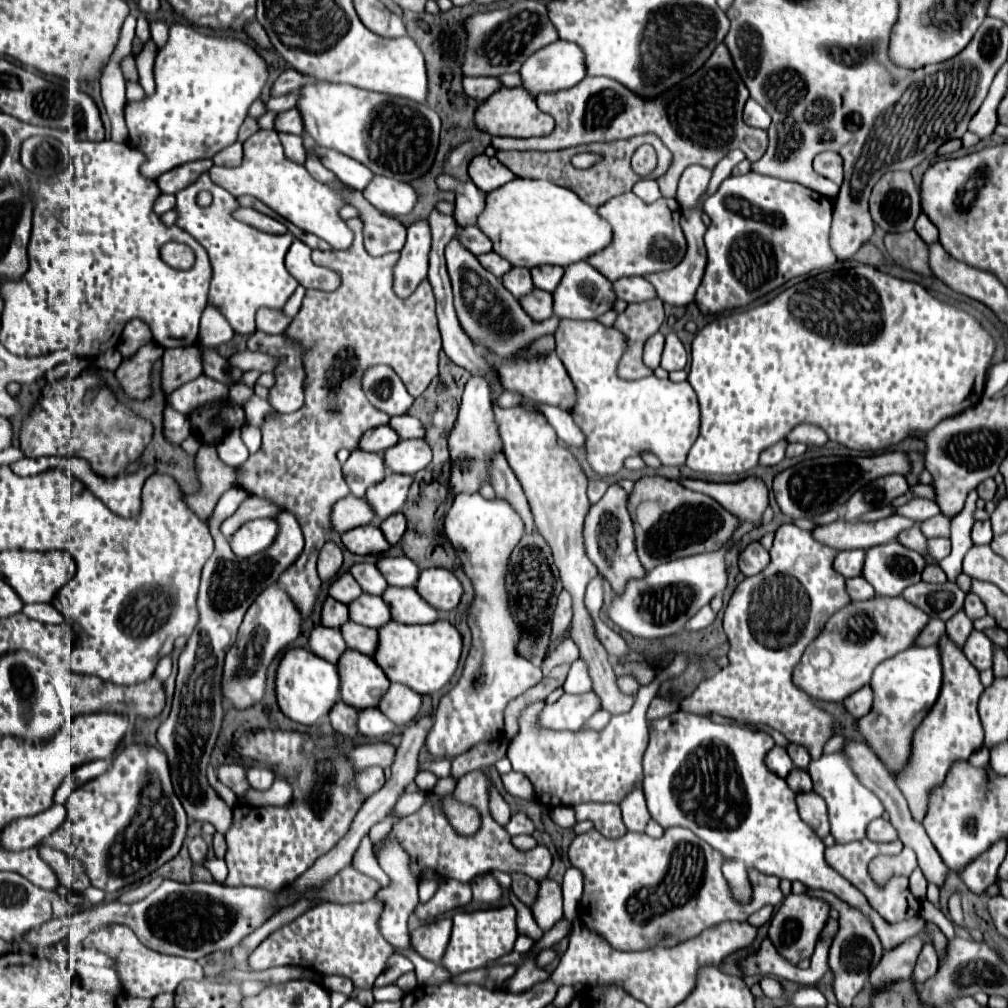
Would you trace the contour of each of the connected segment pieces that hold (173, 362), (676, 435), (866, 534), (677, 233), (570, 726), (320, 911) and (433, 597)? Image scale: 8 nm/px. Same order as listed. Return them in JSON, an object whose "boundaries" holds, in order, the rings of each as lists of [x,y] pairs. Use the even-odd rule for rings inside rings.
{"boundaries":[[[[197,345],[165,349],[163,359],[161,359],[163,361],[163,373],[161,373],[163,391],[169,393],[177,389],[179,385],[203,375],[201,355],[203,353]]],[[[563,319],[561,327],[557,329],[555,341],[557,341],[557,355],[563,361],[577,391],[577,401],[571,409],[571,417],[585,435],[585,445],[583,445],[585,457],[589,467],[597,475],[601,477],[615,475],[623,469],[623,463],[627,457],[639,457],[643,453],[653,453],[663,465],[685,463],[689,447],[695,443],[699,435],[699,403],[697,403],[693,387],[687,381],[683,383],[661,381],[655,375],[649,375],[637,381],[621,379],[617,373],[617,367],[619,367],[621,355],[627,349],[627,339],[615,327],[605,327],[599,321],[581,323],[581,321]]],[[[891,515],[887,519],[875,523],[849,523],[849,521],[835,521],[829,525],[819,525],[813,535],[821,539],[821,543],[831,545],[837,551],[845,549],[871,549],[875,545],[891,543],[897,535],[905,529],[915,525],[913,519],[903,515]]],[[[625,193],[597,209],[601,217],[613,227],[613,243],[609,249],[601,251],[601,255],[593,255],[589,263],[597,267],[603,275],[617,281],[621,277],[631,275],[649,275],[657,271],[673,269],[681,263],[687,251],[687,241],[681,229],[681,207],[675,199],[659,199],[657,203],[645,205],[637,195]]],[[[593,691],[583,695],[563,695],[557,703],[547,705],[541,715],[539,723],[545,729],[567,729],[567,731],[579,731],[581,725],[597,711],[601,709],[601,703]]],[[[377,897],[365,903],[323,903],[299,915],[285,927],[273,931],[249,957],[253,969],[269,969],[277,965],[299,965],[321,975],[345,975],[355,987],[373,987],[373,981],[383,973],[387,959],[395,947],[383,939],[379,917],[383,903]]],[[[423,569],[415,589],[429,605],[445,613],[455,609],[463,597],[463,585],[449,569]]]]}

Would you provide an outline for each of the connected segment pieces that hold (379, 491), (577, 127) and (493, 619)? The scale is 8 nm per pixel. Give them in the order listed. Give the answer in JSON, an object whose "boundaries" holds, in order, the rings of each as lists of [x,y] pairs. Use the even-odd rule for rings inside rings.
{"boundaries":[[[[391,473],[389,479],[383,479],[377,487],[369,489],[369,503],[373,503],[373,511],[377,511],[377,519],[387,519],[393,513],[399,513],[403,505],[407,503],[409,489],[413,485],[411,475],[399,475]]],[[[725,43],[717,45],[717,49],[703,63],[703,67],[679,81],[673,89],[677,89],[677,95],[671,93],[647,101],[613,79],[585,77],[571,89],[537,95],[539,109],[553,115],[555,119],[555,129],[551,135],[515,141],[497,141],[497,137],[493,137],[493,147],[497,151],[555,151],[587,143],[609,143],[617,139],[629,139],[641,133],[655,133],[673,153],[673,169],[669,169],[661,179],[657,179],[665,197],[675,195],[677,181],[685,167],[703,165],[713,169],[731,151],[731,145],[733,149],[741,149],[749,161],[757,161],[763,157],[767,149],[767,131],[749,127],[743,121],[743,105],[749,99],[749,91],[741,75],[737,73],[733,57],[729,55]]],[[[459,493],[453,501],[453,507],[447,513],[445,533],[447,533],[449,541],[453,543],[453,547],[457,549],[461,563],[463,563],[463,569],[475,587],[475,601],[473,601],[471,615],[469,615],[469,627],[473,633],[473,647],[471,647],[469,657],[465,661],[463,677],[445,697],[441,697],[439,707],[433,715],[433,727],[425,739],[425,747],[433,757],[453,759],[457,755],[467,753],[469,749],[473,749],[475,745],[479,745],[483,741],[487,741],[487,743],[501,741],[501,737],[503,737],[503,711],[505,711],[507,703],[513,701],[515,697],[519,697],[521,693],[525,693],[529,687],[535,687],[543,679],[543,673],[531,661],[517,655],[515,645],[519,641],[519,629],[513,623],[509,607],[507,607],[507,591],[505,591],[507,561],[509,561],[513,547],[519,543],[519,539],[525,533],[525,525],[521,521],[519,513],[515,511],[515,507],[503,497],[485,499],[481,493]]]]}

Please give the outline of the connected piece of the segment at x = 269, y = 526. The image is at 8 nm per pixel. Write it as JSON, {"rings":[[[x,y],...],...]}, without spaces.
{"rings":[[[253,519],[245,523],[233,537],[231,537],[231,549],[237,557],[249,557],[255,553],[261,553],[269,549],[275,543],[279,525],[275,519]]]}

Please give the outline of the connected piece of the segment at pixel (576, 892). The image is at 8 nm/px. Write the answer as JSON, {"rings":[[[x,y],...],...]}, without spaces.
{"rings":[[[569,867],[567,873],[565,873],[565,879],[563,879],[563,909],[565,909],[565,917],[575,921],[577,917],[577,905],[579,905],[579,899],[581,899],[581,893],[583,893],[583,875],[579,869],[575,867]]]}

